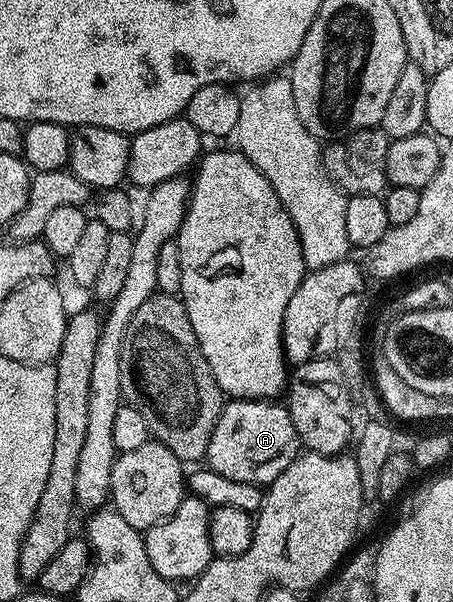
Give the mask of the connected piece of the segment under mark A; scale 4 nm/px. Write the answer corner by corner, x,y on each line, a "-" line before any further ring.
229,399
218,414
218,422
210,434
210,446
206,457
207,467
213,468
226,478
234,478
234,482
250,482
267,486
290,466
297,456
301,455
302,445
298,430
294,430
294,422
290,418
287,407
276,400
237,400

